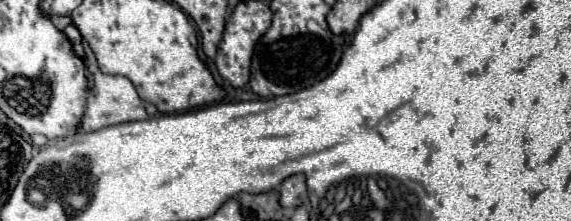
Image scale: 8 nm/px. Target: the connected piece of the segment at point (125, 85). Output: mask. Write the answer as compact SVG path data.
M92 55L88 57L88 71L94 77L94 87L90 89L86 113L82 117L82 129L84 131L98 131L98 129L110 127L110 125L120 125L120 123L128 123L128 121L148 119L148 113L146 113L146 109L142 105L142 99L138 97L138 93L134 89L134 83L128 77L104 75L98 69L98 65L92 61Z

